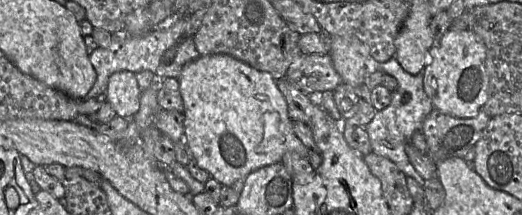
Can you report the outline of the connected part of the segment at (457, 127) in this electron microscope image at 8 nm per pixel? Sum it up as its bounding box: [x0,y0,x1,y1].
[422,108,491,164]

